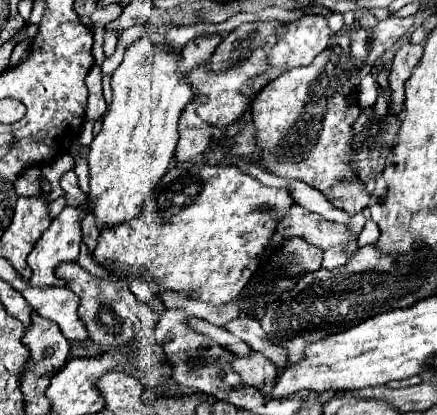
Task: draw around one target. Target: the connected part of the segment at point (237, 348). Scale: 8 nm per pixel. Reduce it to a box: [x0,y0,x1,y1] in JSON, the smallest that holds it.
[192,317,254,355]

